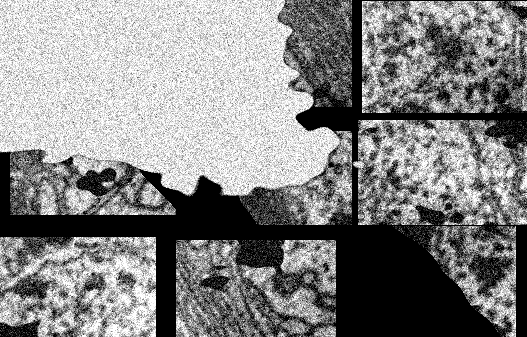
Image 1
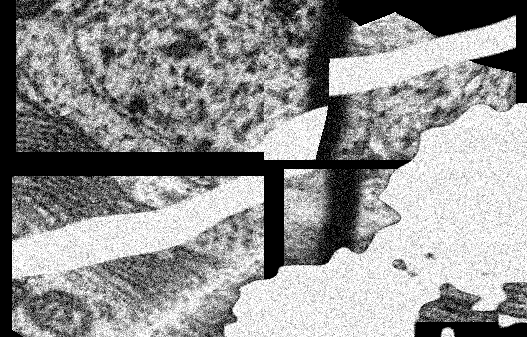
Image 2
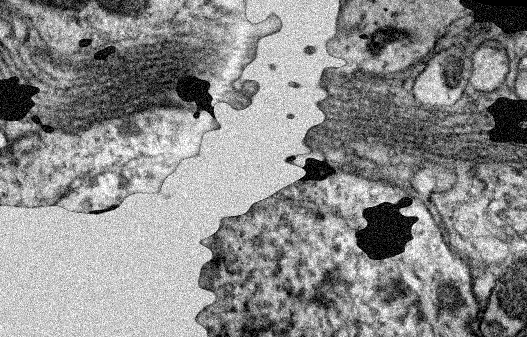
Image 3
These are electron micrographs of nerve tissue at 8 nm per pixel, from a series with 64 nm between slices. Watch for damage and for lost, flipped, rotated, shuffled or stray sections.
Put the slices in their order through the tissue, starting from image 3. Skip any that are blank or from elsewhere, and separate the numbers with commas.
3, 2, 1

